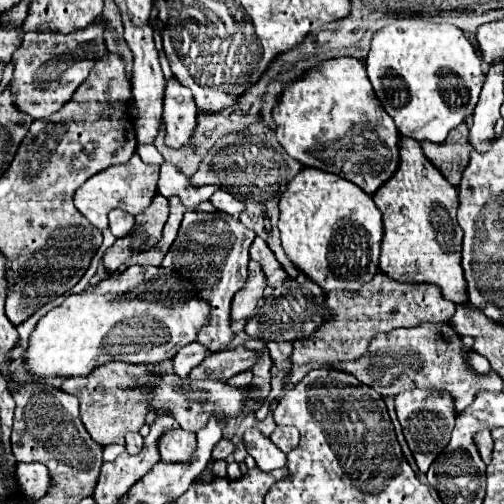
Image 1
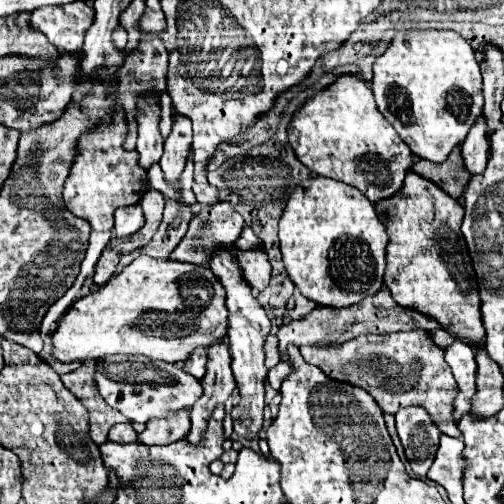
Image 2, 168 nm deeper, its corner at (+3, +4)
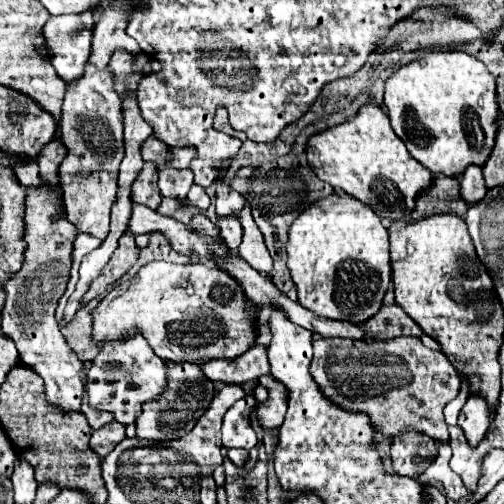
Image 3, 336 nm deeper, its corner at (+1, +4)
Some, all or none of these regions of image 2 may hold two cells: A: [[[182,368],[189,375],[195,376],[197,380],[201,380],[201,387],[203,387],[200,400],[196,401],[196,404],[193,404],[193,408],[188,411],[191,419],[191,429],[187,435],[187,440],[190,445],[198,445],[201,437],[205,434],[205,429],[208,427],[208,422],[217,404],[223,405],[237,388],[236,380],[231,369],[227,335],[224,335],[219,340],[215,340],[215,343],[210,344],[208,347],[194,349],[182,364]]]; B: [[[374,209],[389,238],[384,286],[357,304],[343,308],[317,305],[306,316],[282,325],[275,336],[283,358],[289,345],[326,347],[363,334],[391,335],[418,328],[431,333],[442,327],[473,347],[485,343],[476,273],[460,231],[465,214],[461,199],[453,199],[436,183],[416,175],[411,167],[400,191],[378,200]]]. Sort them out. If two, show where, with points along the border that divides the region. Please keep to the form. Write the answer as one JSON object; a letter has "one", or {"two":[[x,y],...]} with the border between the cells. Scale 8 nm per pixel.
{"A":{"two":[[206,347],[206,368],[201,381]]},"B":{"two":[[384,286],[396,302],[426,313],[433,317],[441,326]]}}

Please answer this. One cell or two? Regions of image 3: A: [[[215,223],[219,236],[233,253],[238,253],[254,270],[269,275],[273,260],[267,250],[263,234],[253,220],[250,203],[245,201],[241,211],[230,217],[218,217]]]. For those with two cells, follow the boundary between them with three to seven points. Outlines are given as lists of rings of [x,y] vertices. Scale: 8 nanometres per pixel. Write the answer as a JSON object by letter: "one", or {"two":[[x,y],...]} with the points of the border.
{"A":{"two":[[234,215],[242,228],[242,237],[238,244],[237,252]]}}

